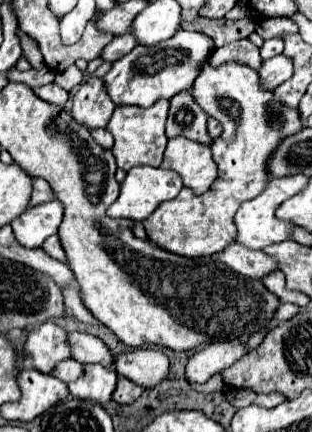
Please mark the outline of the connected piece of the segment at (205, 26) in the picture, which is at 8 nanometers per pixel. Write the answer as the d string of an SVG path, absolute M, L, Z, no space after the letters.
M225 18L214 20L198 20L198 22L182 22L184 30L197 30L204 32L214 40L214 48L220 48L224 44L248 38L256 28L256 24L248 20L238 20L238 22L228 22Z

